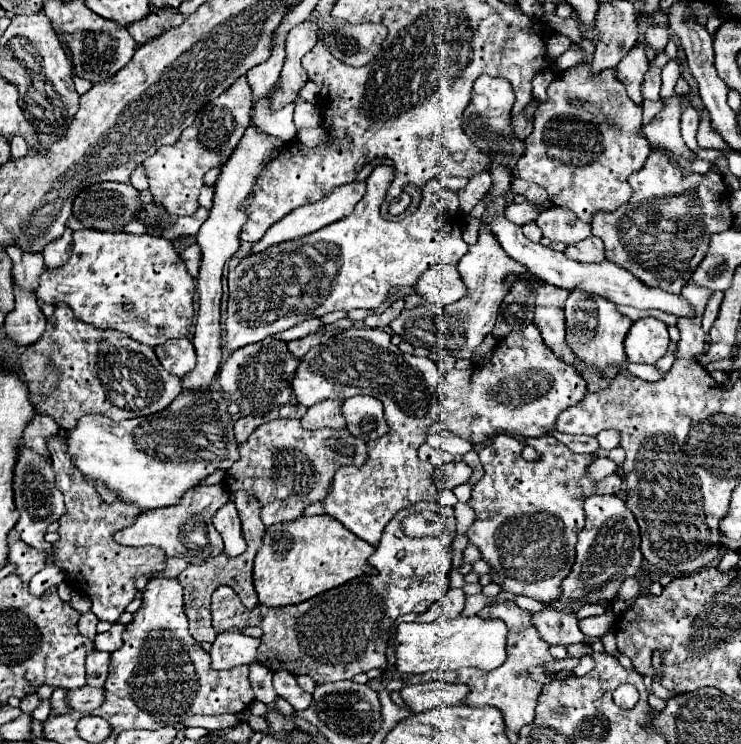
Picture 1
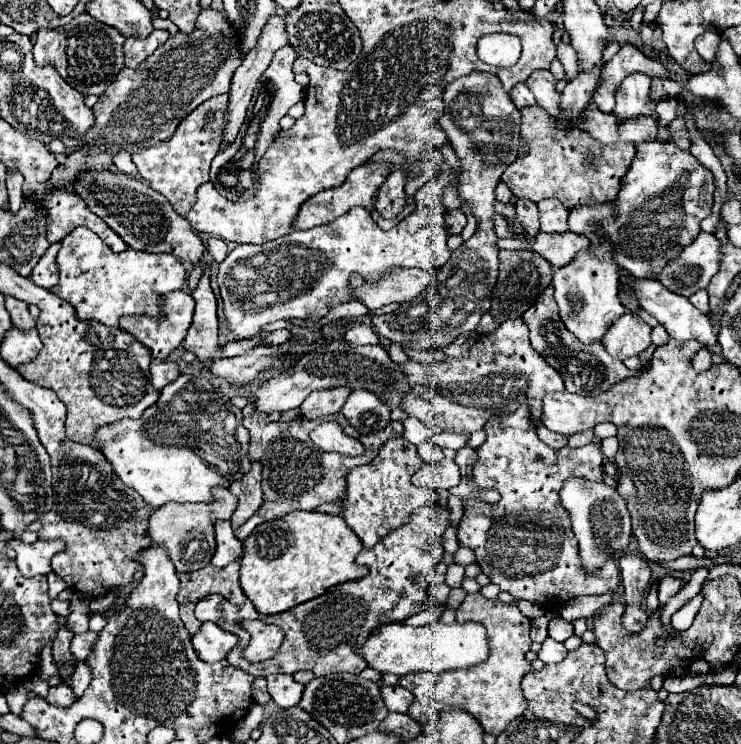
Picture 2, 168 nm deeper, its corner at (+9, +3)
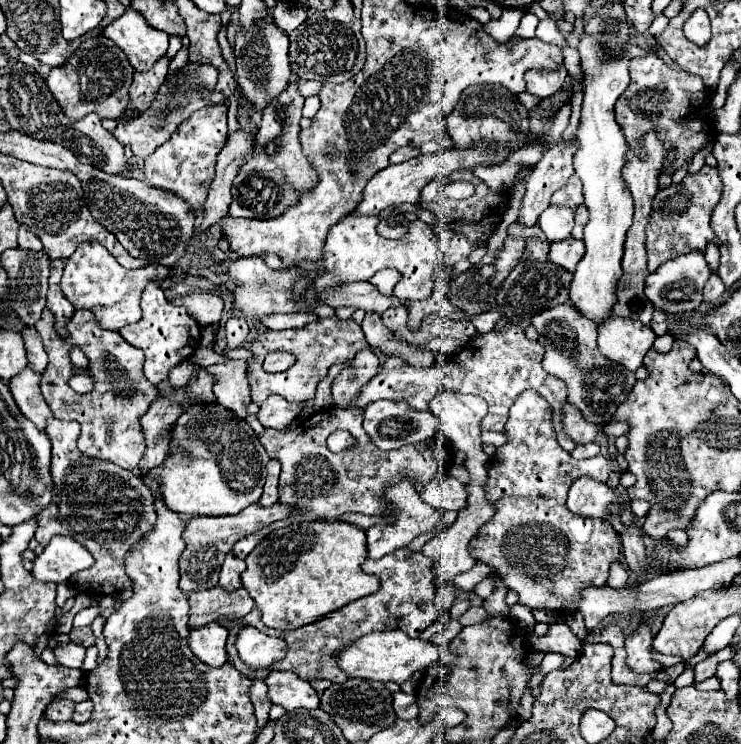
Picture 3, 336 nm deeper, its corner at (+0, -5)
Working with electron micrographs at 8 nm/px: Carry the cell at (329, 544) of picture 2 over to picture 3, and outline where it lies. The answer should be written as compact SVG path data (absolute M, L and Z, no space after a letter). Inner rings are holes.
M300 522L268 534L254 550L246 556L248 568L242 572L242 586L254 598L256 606L262 610L262 622L276 630L296 630L310 622L324 618L326 614L340 610L348 602L374 594L380 588L376 576L362 572L362 562L366 560L366 534L362 528L348 522Z

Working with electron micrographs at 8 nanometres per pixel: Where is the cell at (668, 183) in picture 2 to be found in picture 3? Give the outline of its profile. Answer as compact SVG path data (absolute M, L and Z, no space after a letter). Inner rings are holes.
M704 166L700 172L690 174L690 176L684 176L680 184L672 184L670 188L664 188L664 190L660 190L660 192L656 194L652 218L650 218L650 224L648 224L648 228L646 228L648 272L654 272L654 270L656 270L660 264L664 264L666 260L672 260L672 258L676 258L676 256L688 254L688 252L692 252L692 250L704 252L708 244L720 246L718 236L716 236L714 230L710 228L710 214L712 214L714 206L720 202L720 196L722 196L722 182L720 182L720 176L718 176L716 168L712 168L712 166Z

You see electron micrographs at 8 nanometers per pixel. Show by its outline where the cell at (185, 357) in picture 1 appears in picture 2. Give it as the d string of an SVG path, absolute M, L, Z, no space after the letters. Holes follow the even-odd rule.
M157 358L151 362L151 376L153 376L153 386L157 390L165 388L167 384L171 384L177 376L179 376L179 366L175 360L165 358L165 362L157 362Z

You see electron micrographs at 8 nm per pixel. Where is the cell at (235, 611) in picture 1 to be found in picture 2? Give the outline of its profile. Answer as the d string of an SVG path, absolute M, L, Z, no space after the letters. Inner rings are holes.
M423 506L415 510L409 520L399 526L395 532L389 532L377 546L363 548L355 558L359 564L369 568L369 574L361 580L351 580L333 586L325 594L295 606L293 610L285 610L281 614L261 614L247 600L241 606L225 602L221 596L207 596L197 602L195 614L201 622L211 620L217 626L231 630L241 636L241 646L231 650L227 660L253 676L269 676L269 674L295 674L299 670L311 670L315 676L327 676L337 672L359 674L367 668L367 662L361 658L361 646L371 636L373 628L389 622L401 622L407 616L413 616L421 610L433 608L433 600L429 598L429 582L427 578L433 574L437 562L443 558L443 532L447 530L449 510L443 506ZM243 620L263 620L267 624L275 624L285 632L283 644L277 654L265 662L247 662L243 650L247 648L251 636L241 628Z

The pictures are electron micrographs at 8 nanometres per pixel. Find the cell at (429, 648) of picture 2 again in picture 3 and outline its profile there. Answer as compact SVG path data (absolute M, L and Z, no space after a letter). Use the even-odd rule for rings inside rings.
M388 630L388 632L372 632L368 636L362 636L360 640L352 642L350 646L342 648L336 654L338 666L350 676L350 678L368 678L368 680L380 680L380 682L406 682L414 672L426 670L438 660L454 660L456 656L446 652L442 646L434 646L432 642L410 638L402 630Z

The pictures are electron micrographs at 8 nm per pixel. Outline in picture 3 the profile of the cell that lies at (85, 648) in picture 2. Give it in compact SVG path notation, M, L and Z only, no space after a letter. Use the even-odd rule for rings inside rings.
M68 642L66 646L54 648L56 662L62 664L62 666L68 666L68 668L80 668L82 662L84 662L84 654L86 654L86 648L78 646L74 642Z

